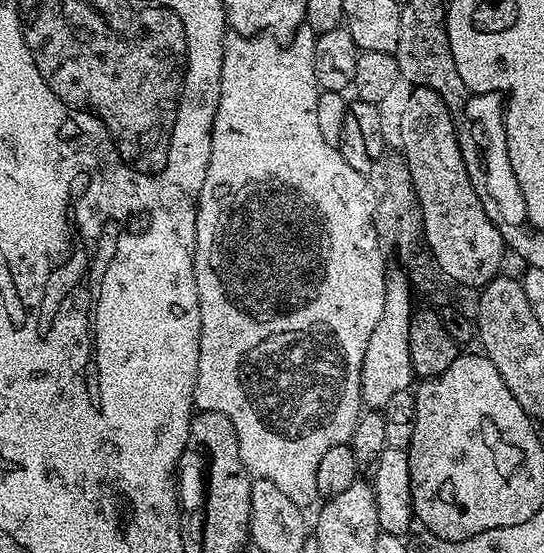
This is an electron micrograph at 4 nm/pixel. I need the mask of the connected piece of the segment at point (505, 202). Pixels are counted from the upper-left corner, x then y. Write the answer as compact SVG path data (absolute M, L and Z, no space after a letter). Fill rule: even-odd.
M482 92L471 94L465 103L462 115L474 125L470 129L470 135L477 143L484 145L484 153L480 161L482 171L473 174L473 184L478 186L480 200L486 215L499 229L505 240L508 237L508 229L516 229L516 233L525 233L527 225L526 199L523 198L522 189L518 185L517 176L510 164L508 140L505 135L504 111L506 99L498 92ZM480 125L480 129L478 126ZM481 133L481 135L480 135Z

